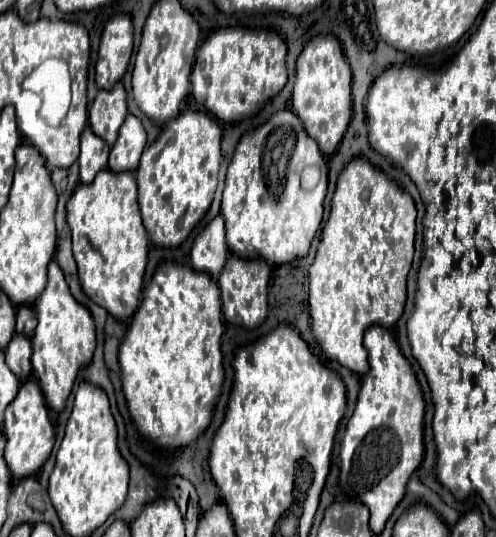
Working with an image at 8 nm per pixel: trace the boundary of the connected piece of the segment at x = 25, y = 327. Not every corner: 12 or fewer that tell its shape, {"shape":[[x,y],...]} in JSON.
{"shape":[[16,308],[16,334],[30,338],[36,328],[32,308]]}

